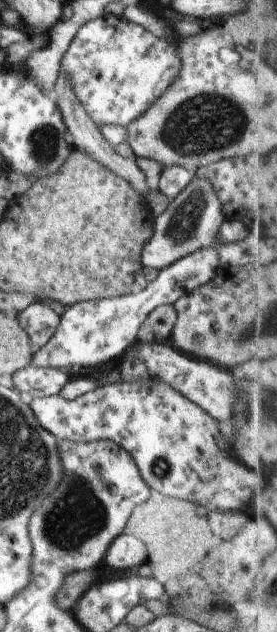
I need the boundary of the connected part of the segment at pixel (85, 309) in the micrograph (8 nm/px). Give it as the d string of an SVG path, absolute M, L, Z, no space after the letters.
M204 247L192 255L187 255L160 270L158 277L149 283L143 290L135 290L134 293L125 296L99 299L98 301L75 302L61 311L61 319L56 333L52 339L32 355L32 366L50 369L70 369L71 367L100 367L106 363L112 363L114 359L121 359L124 353L138 343L136 335L140 329L140 323L146 319L146 315L159 305L174 304L183 294L190 293L193 289L204 285L213 279L216 272L221 270L220 255L214 247Z

